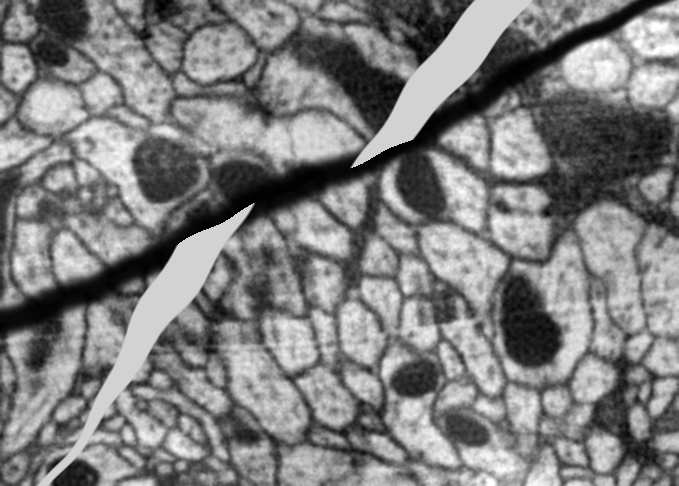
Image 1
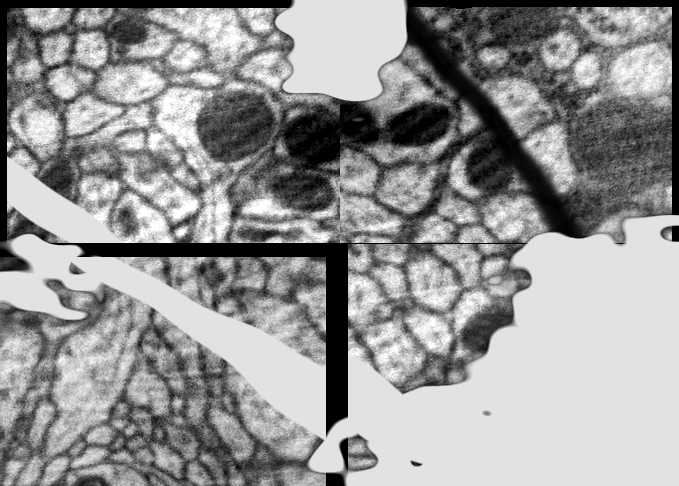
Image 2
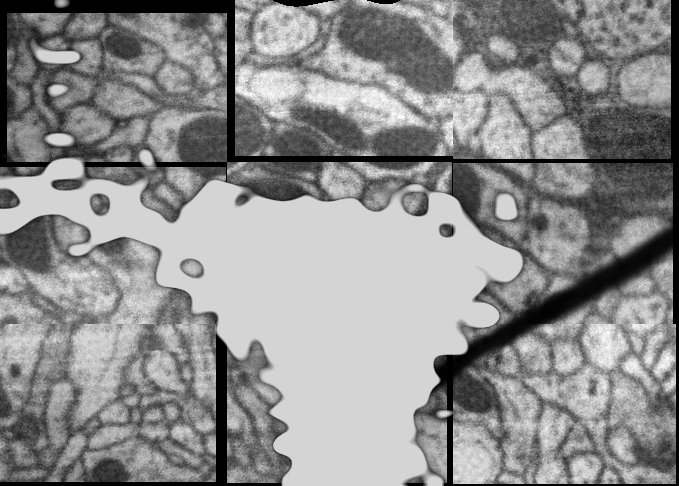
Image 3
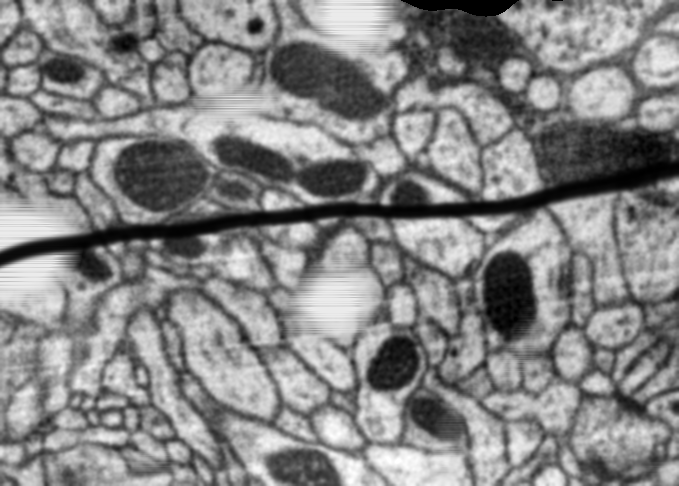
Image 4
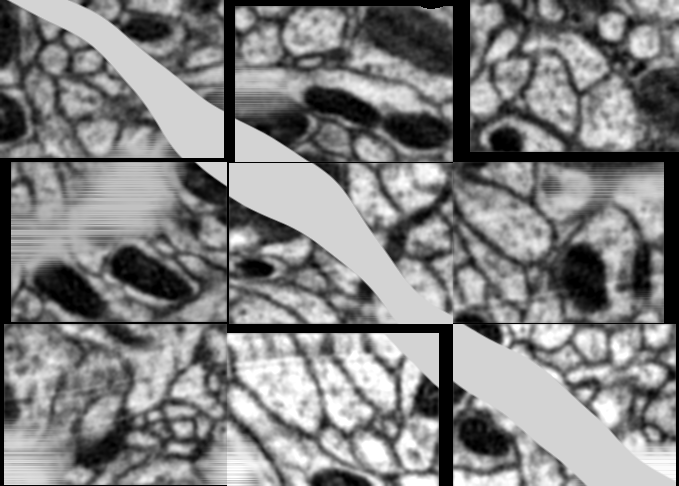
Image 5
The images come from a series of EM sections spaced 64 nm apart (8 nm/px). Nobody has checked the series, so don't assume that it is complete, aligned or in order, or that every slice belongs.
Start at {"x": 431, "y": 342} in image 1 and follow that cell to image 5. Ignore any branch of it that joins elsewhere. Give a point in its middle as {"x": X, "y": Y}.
{"x": 472, "y": 284}

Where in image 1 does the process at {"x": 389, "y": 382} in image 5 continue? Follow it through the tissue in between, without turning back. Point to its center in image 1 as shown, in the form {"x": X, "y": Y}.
{"x": 365, "y": 384}

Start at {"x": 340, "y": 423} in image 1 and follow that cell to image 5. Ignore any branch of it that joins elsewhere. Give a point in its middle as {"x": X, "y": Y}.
{"x": 344, "y": 406}

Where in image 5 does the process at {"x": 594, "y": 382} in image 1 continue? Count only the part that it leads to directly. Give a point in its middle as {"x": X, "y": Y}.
{"x": 658, "y": 330}

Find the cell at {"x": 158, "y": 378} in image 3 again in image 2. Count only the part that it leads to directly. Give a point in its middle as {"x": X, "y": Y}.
{"x": 147, "y": 389}

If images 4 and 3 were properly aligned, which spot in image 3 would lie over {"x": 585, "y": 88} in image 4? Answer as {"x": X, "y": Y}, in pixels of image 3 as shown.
{"x": 637, "y": 73}

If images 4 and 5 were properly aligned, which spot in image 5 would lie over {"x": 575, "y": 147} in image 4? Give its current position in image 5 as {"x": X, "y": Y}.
{"x": 673, "y": 92}

